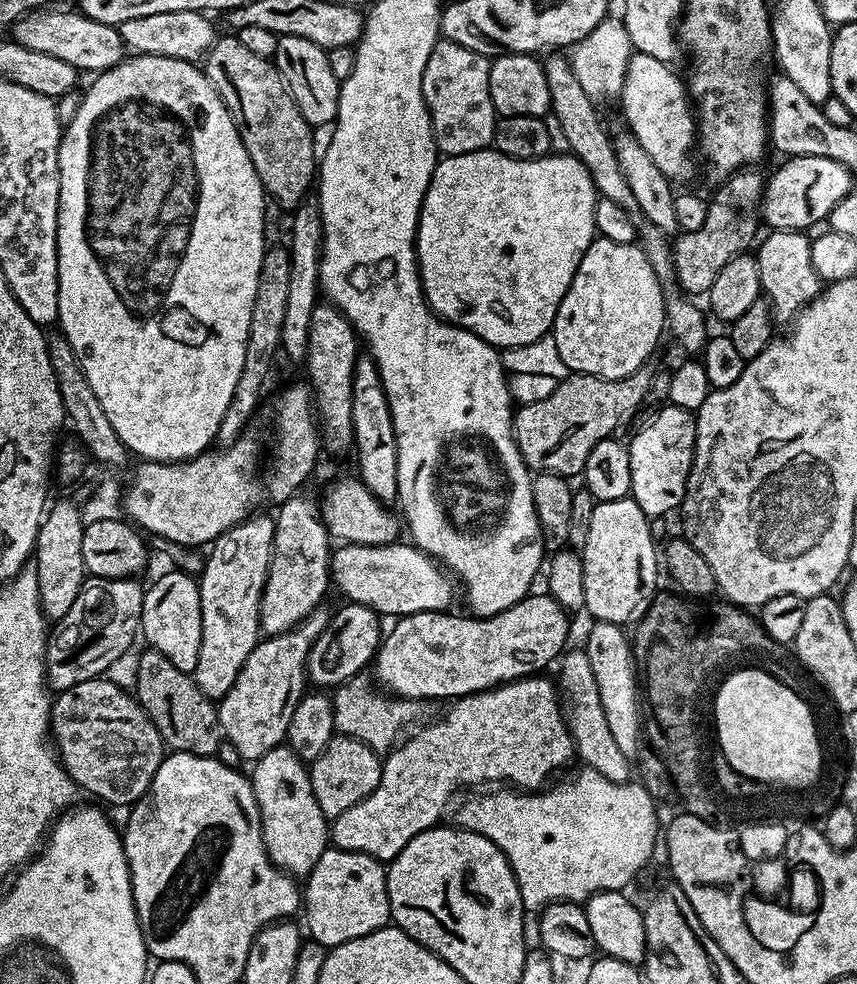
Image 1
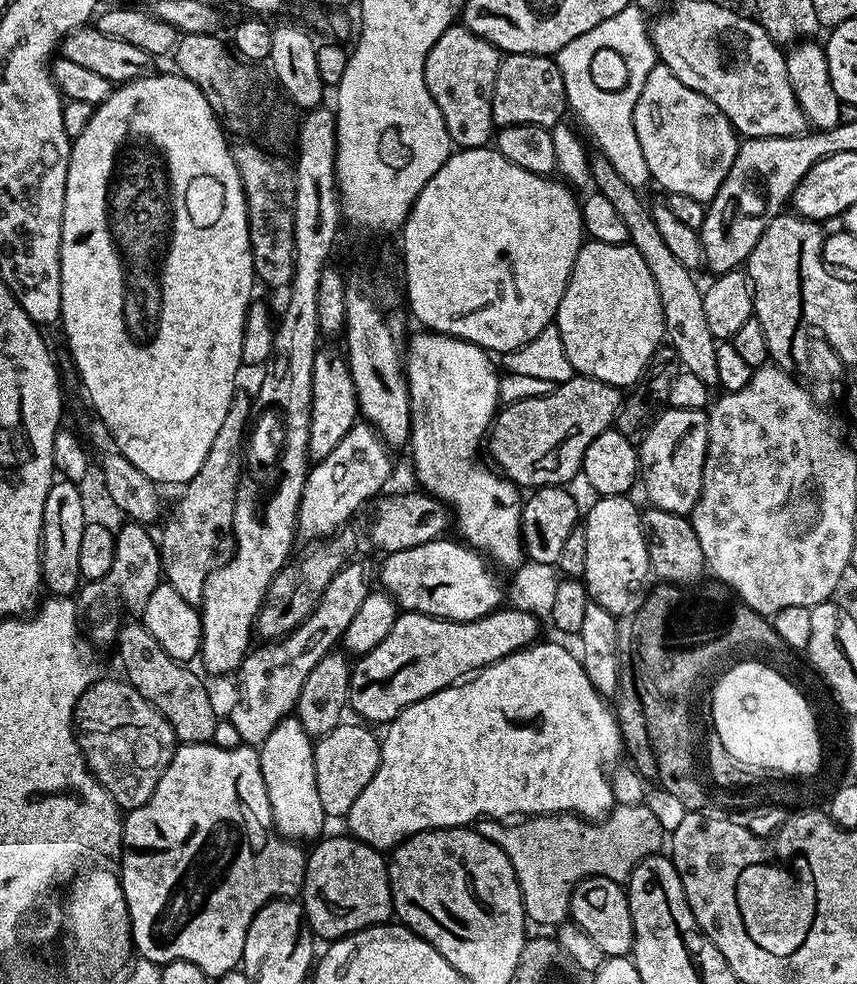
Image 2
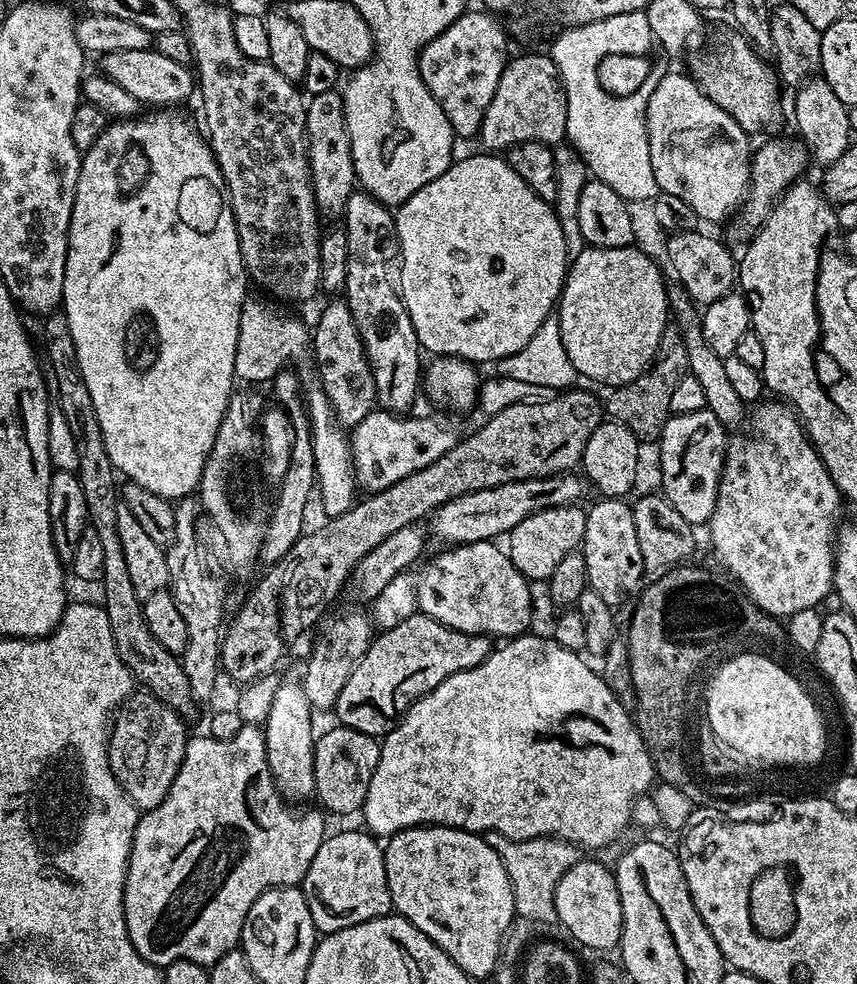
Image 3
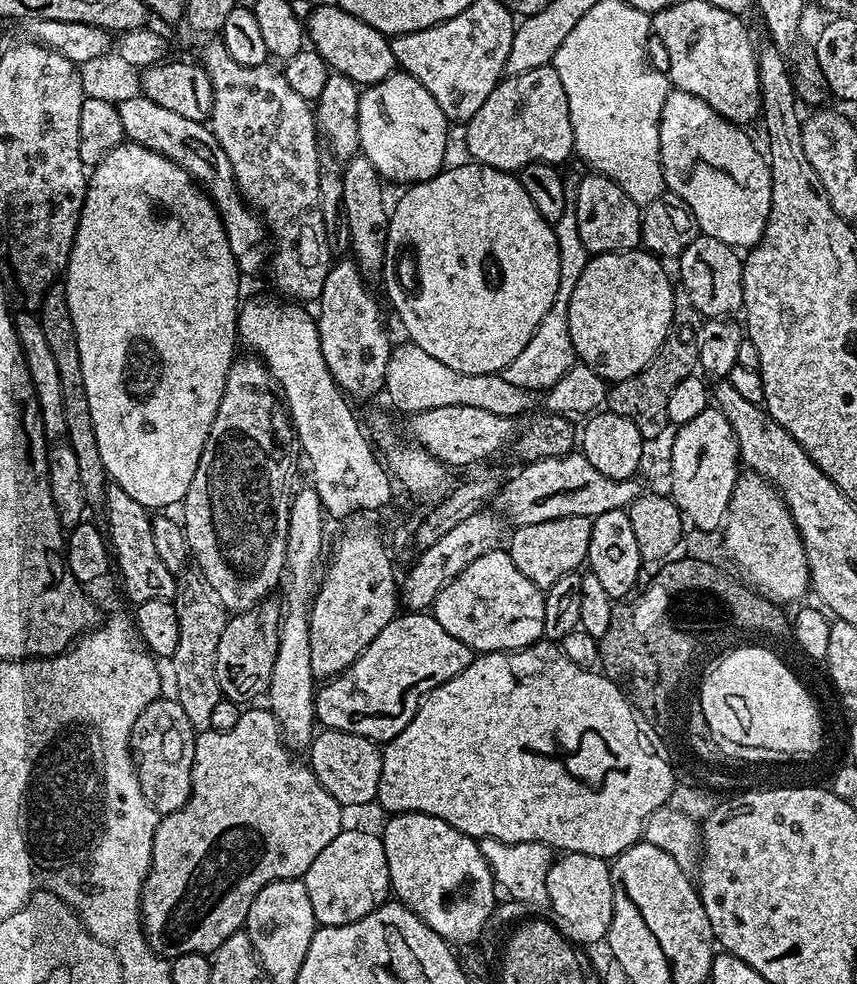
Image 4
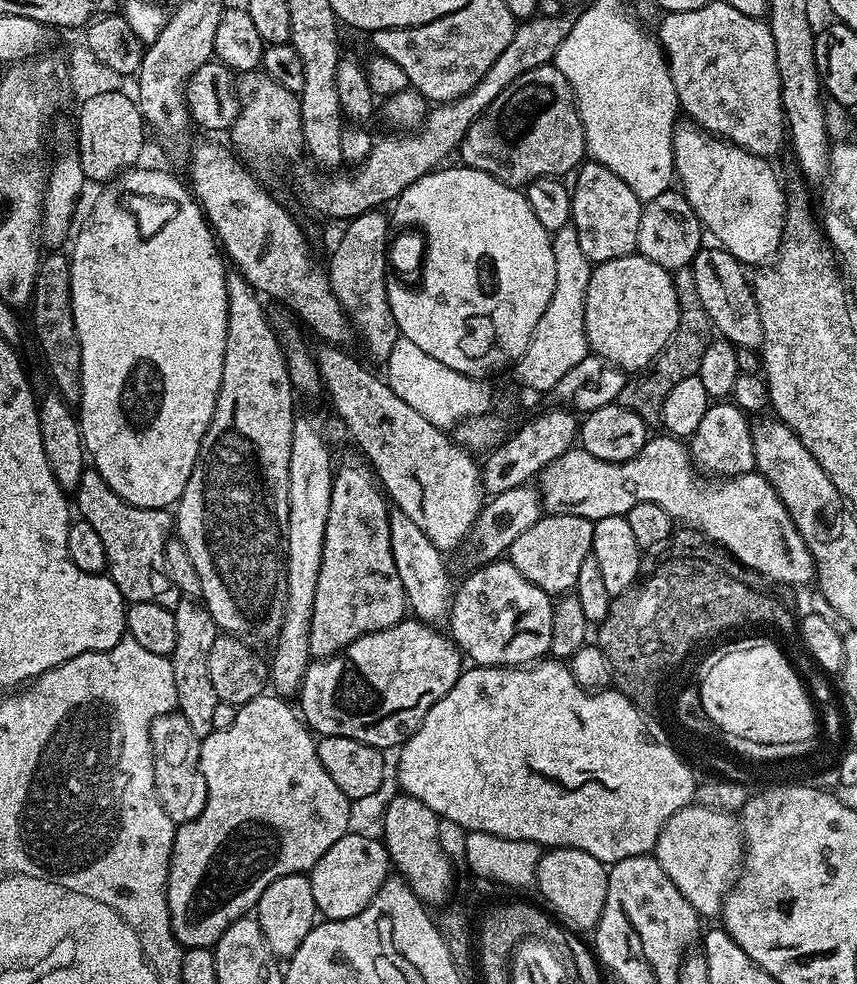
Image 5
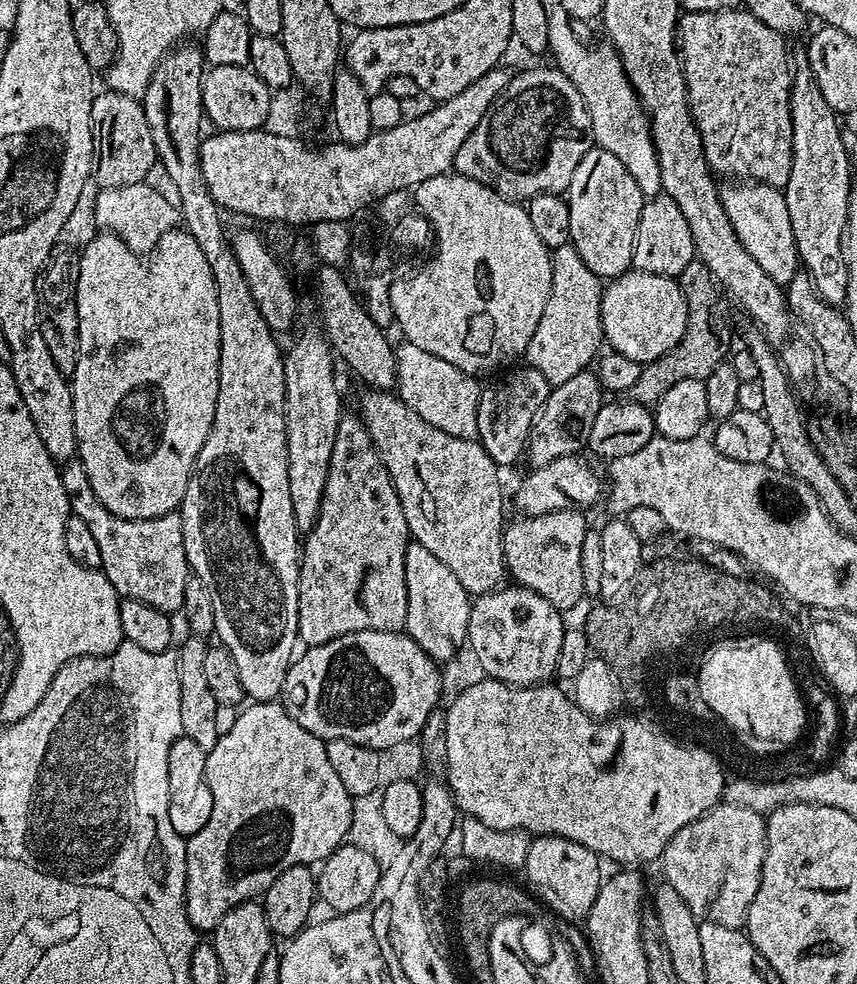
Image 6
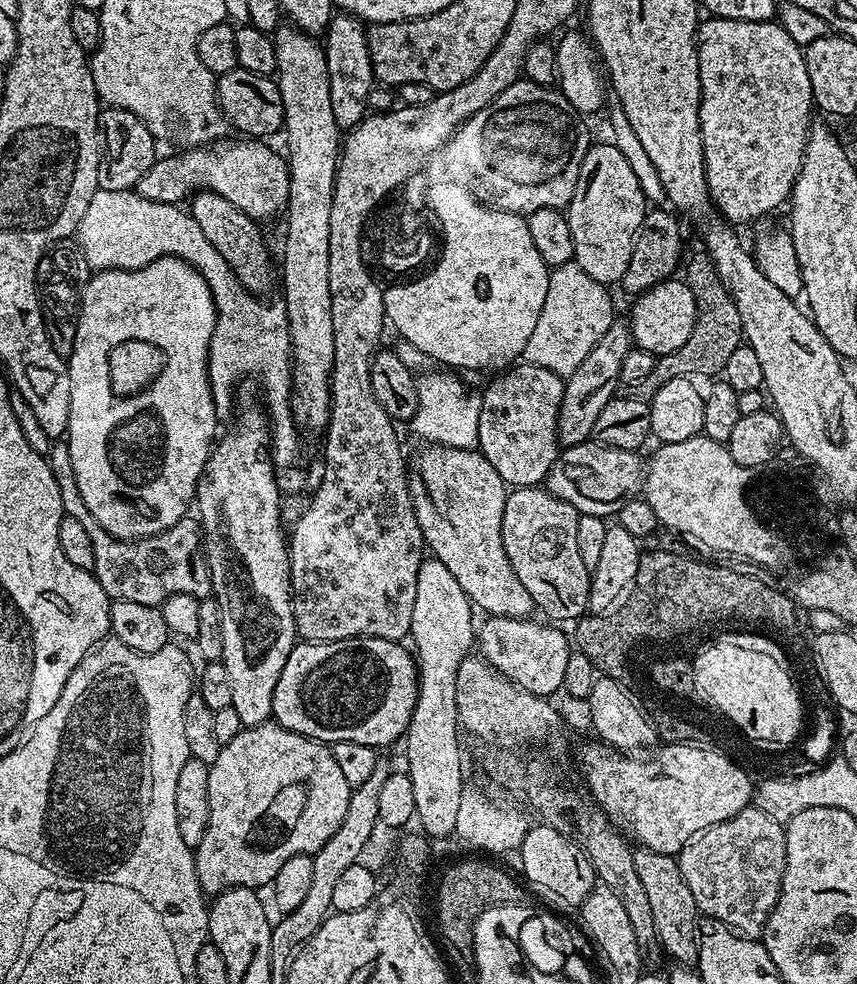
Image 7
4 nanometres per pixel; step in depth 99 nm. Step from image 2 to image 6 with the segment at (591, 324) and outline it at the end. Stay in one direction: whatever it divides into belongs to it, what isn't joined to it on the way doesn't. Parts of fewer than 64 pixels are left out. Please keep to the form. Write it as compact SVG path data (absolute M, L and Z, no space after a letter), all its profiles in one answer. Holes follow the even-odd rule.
M629 270L607 281L600 313L607 347L613 353L645 365L662 358L662 354L669 352L682 338L688 307L680 285L673 277Z

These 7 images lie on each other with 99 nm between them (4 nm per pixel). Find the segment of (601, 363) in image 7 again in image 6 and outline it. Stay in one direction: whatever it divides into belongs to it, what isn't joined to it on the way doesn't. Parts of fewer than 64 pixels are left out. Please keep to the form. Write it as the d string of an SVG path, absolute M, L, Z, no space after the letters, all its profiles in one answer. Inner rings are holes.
M592 370L574 374L570 382L555 385L549 391L542 410L536 415L536 421L528 435L526 460L529 460L529 465L537 468L546 466L546 462L554 462L558 458L583 453L588 447L590 429L594 427L594 418L598 418L598 410L605 400L606 396L602 391L600 378Z

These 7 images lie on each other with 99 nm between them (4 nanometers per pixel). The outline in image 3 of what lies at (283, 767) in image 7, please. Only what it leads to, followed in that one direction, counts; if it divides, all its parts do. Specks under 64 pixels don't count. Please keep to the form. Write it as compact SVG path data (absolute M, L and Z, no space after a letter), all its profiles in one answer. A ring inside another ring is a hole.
M245 724L242 730L238 730L238 734L234 734L234 738L225 740L215 740L213 736L207 734L193 735L184 751L182 766L170 786L170 794L166 794L166 798L162 798L162 802L156 808L147 809L136 821L132 853L128 859L128 873L124 883L124 917L128 937L134 950L138 950L142 958L146 958L157 966L167 966L175 960L189 960L211 966L218 962L218 958L233 951L240 943L242 926L250 914L252 903L271 888L299 885L303 881L306 870L310 870L310 862L314 862L314 854L318 854L318 846L322 846L325 838L326 816L319 807L316 807L317 809L308 807L312 806L293 806L280 795L274 778L270 774L264 733L257 725Z

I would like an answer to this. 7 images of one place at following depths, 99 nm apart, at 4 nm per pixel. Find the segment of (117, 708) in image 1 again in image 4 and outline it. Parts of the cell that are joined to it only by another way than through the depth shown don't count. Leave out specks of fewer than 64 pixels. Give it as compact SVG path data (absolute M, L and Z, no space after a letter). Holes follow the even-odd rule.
M161 698L150 702L132 731L132 762L136 765L138 782L146 802L160 816L176 812L190 798L192 767L198 732L190 726L190 718L175 698Z

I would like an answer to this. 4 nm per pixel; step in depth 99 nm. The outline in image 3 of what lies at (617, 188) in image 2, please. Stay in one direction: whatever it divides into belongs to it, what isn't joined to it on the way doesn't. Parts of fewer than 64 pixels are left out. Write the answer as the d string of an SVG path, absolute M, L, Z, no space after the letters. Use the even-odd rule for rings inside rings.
M672 286L668 288L668 306L675 323L678 325L678 330L686 342L689 373L694 378L698 378L698 383L701 384L702 390L706 394L706 408L712 411L714 418L718 418L718 422L724 424L725 429L736 430L732 428L738 427L743 420L745 423L746 401L738 398L738 393L733 389L726 374L724 357L714 354L714 350L710 350L710 346L706 346L706 338L702 334L702 326L700 325L701 313L698 311L697 305L689 298L688 293L683 288Z

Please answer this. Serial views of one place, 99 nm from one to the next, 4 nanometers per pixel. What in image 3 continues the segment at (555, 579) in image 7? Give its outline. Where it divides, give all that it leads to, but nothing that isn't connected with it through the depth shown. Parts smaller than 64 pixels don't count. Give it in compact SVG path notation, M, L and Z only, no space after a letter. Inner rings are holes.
M563 504L546 510L538 510L538 514L530 514L530 518L522 518L518 526L507 533L506 551L514 566L530 582L547 582L550 574L566 558L566 554L577 551L583 545L586 534L587 511L576 504Z

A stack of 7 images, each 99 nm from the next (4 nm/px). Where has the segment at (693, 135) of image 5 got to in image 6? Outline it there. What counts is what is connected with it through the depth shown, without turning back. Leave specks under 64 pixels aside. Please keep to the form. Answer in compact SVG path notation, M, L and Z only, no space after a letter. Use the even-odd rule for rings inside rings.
M732 182L729 188L720 188L720 201L738 234L738 242L746 246L746 254L774 278L781 286L787 286L798 273L798 257L794 230L790 226L790 210L786 210L786 198L783 191L768 184L755 182Z

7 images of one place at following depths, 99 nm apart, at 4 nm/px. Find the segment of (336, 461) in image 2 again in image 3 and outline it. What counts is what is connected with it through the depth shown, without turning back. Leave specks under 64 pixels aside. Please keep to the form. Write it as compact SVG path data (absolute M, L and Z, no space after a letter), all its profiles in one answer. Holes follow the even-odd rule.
M381 408L373 409L350 434L352 470L356 473L357 485L368 494L381 492L410 473L430 466L430 462L438 462L462 438L461 419L452 414L448 416L432 414L410 418Z

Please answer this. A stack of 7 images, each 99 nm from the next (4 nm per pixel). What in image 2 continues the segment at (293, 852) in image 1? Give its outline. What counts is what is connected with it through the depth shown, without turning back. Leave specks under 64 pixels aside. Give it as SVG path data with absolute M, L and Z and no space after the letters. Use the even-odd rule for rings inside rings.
M295 715L287 716L266 738L266 742L259 745L260 769L262 778L266 782L266 798L270 798L270 814L276 831L286 840L293 842L315 841L321 835L324 811L322 801L318 798L318 778L314 778L314 747L313 737L306 735L302 730L302 722Z

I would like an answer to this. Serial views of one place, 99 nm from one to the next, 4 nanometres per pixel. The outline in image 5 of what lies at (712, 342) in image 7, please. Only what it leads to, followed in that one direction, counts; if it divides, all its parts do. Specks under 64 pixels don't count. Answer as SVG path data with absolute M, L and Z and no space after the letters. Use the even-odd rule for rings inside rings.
M691 267L680 268L672 273L672 281L680 303L678 326L674 330L670 342L656 355L656 359L643 372L637 372L627 377L618 399L621 406L626 410L634 410L634 414L638 414L638 418L642 418L642 422L649 426L660 424L662 406L665 405L670 390L674 390L674 386L678 386L678 382L699 373L702 366L702 354L706 354L706 346L714 339L712 320L706 314L706 310L698 298L698 286L694 284Z

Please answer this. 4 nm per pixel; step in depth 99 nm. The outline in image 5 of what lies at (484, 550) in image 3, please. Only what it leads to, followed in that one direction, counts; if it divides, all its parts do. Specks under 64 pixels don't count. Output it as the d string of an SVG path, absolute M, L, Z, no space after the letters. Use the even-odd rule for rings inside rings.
M501 558L492 561L491 564L479 565L464 581L459 581L458 587L455 589L452 598L452 607L450 609L450 621L452 620L452 632L450 631L451 639L454 641L457 648L465 657L472 659L471 663L476 666L485 668L523 668L531 666L547 657L550 653L550 626L552 625L552 609L554 607L553 597L548 593L543 592L538 586L534 586L534 582L530 582L526 578L522 578L522 574L518 574L518 570L512 565L511 560Z

